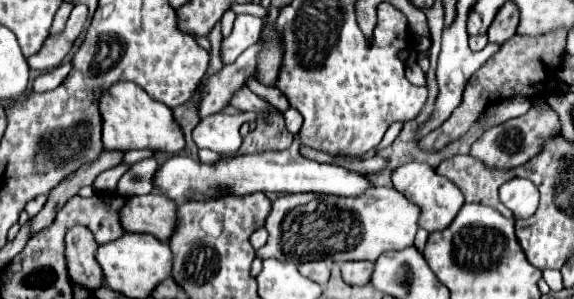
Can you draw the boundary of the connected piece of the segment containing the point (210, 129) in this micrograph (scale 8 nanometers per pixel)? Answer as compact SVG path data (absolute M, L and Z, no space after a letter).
M240 112L234 116L212 114L198 122L192 138L198 148L208 148L222 156L234 156L242 144L242 136L238 130L244 122L252 120L252 116L252 112Z

